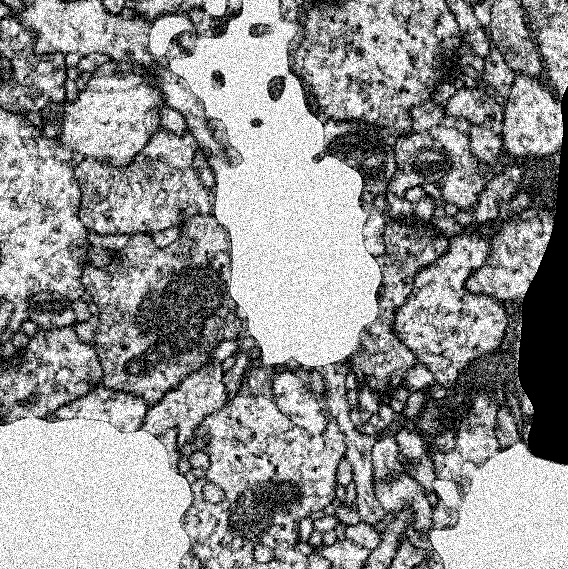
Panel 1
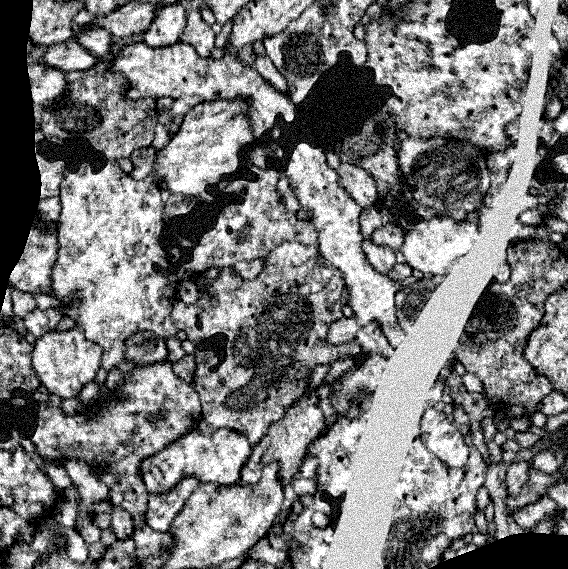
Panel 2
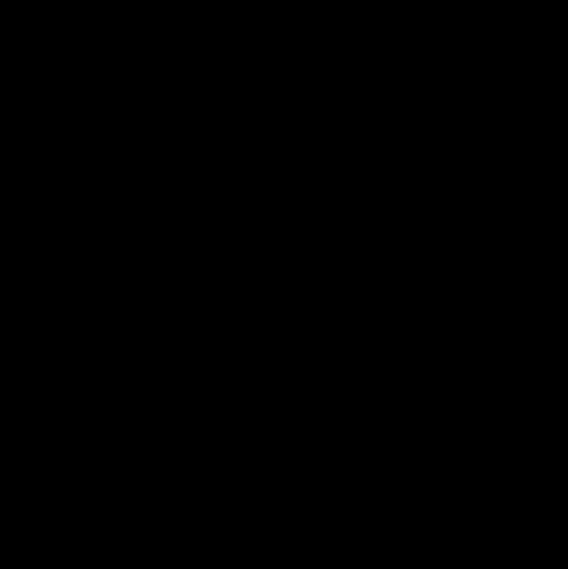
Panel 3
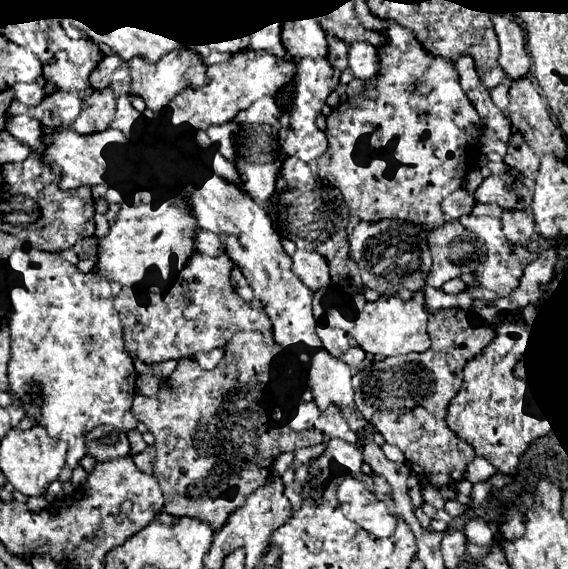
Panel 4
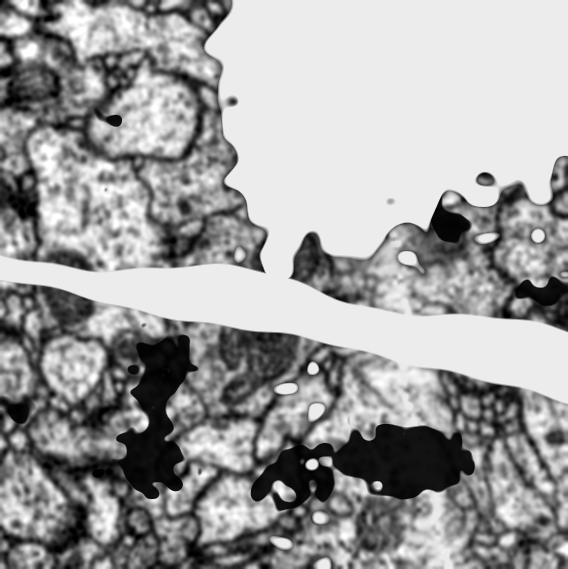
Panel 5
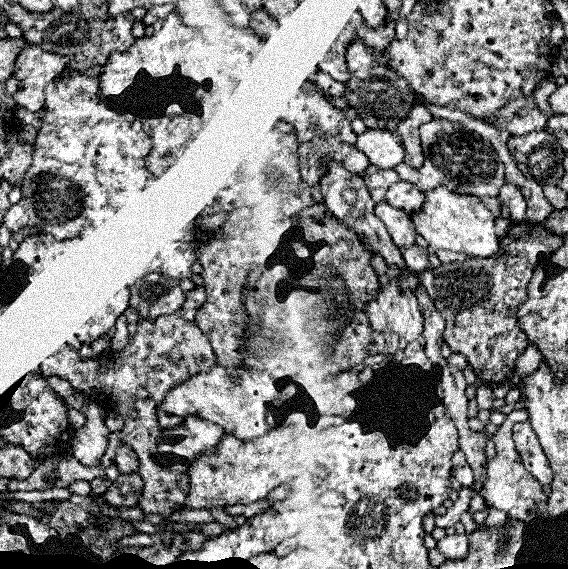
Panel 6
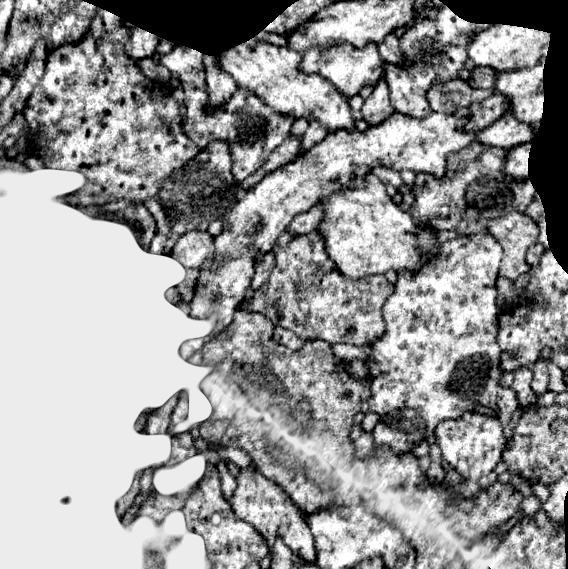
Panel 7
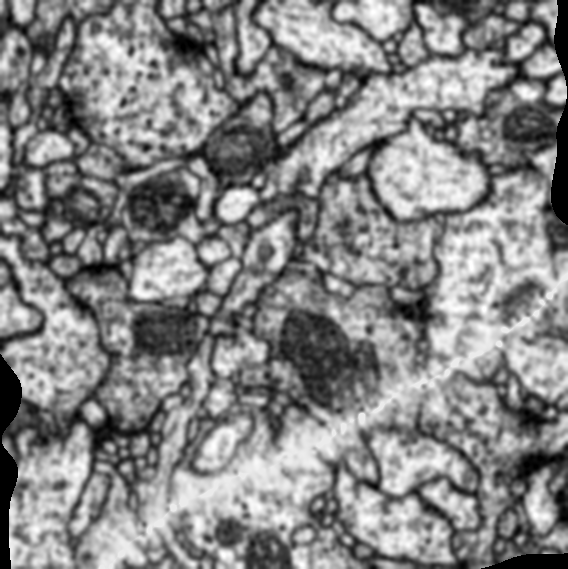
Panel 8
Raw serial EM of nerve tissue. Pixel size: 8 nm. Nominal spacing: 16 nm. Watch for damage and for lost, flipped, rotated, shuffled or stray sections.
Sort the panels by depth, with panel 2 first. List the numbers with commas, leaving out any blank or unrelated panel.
2, 4, 1, 7, 5, 8, 6

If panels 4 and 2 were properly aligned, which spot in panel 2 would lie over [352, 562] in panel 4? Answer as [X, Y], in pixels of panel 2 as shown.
[426, 491]

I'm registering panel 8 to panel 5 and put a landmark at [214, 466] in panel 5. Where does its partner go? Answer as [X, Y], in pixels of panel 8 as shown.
[423, 485]

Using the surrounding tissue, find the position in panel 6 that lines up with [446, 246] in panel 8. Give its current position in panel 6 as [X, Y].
[139, 141]

